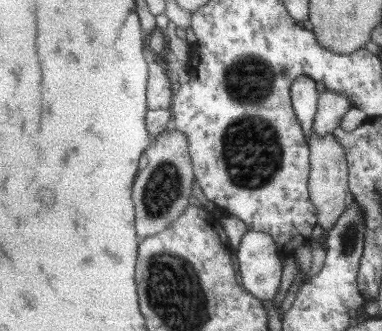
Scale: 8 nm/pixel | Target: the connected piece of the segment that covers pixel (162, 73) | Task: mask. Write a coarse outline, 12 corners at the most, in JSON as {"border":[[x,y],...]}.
{"border":[[144,32],[148,110],[173,107],[172,80],[158,64]]}

